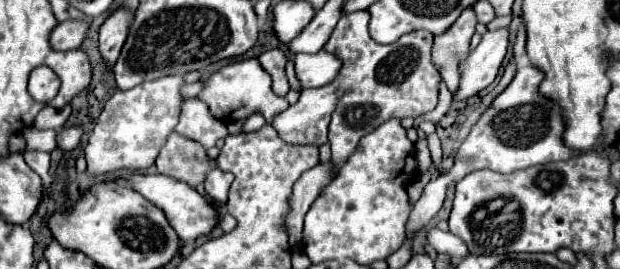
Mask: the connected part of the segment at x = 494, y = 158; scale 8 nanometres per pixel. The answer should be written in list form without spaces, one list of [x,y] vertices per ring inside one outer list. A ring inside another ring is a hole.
[[[523,65],[517,69],[513,81],[509,87],[495,97],[495,101],[489,105],[489,109],[479,117],[479,121],[471,127],[465,141],[459,145],[455,153],[455,165],[447,175],[441,175],[433,179],[421,199],[413,205],[409,221],[407,221],[407,235],[423,229],[443,207],[443,201],[447,197],[449,185],[459,183],[465,175],[477,169],[489,169],[497,173],[511,173],[517,169],[525,169],[539,163],[551,163],[551,161],[563,161],[571,159],[577,153],[563,147],[563,117],[557,103],[545,99],[539,95],[539,83],[543,79],[543,73],[535,69],[533,65]]]

